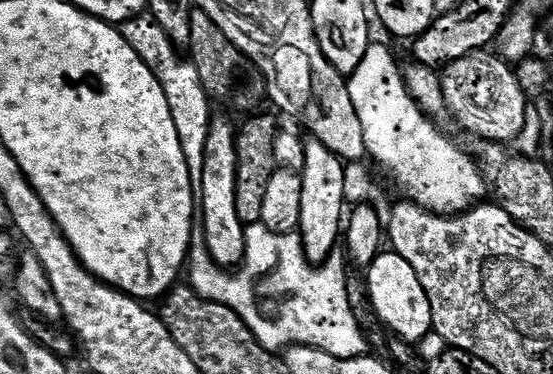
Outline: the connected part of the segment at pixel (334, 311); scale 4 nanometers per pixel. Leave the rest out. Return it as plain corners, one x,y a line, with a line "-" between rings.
150,16
131,18
121,26
125,40
141,60
157,76
161,88
165,92
165,100
169,100
169,112
173,112
173,124
177,124
177,136
181,140
181,148
185,152
185,164
189,164
189,176
193,184
193,220
191,221
191,250
187,253
185,278
192,290
202,298
217,304
225,304
253,332
253,336
272,352
283,352
293,346
312,346
318,350
329,352
334,358
362,358
368,353
366,336
358,327
350,309
346,280
349,275
346,257
339,252
332,254
322,264
313,265
305,256
303,238
296,232
293,234
274,234
262,224
248,225
244,232
244,256
241,265
235,269
227,269
218,265
205,240
204,213
202,211
201,176
205,156
205,140
209,136
209,128
213,117
213,103
207,97
207,89
201,84
201,76
197,76
197,68
169,40
165,28
157,24

